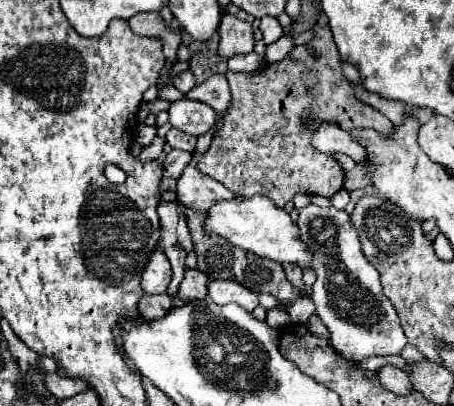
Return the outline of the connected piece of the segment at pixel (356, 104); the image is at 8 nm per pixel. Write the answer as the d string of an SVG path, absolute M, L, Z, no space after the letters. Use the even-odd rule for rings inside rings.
M313 25L311 31L313 31L313 39L309 43L293 47L293 51L289 51L289 55L283 61L265 65L261 67L263 71L259 69L255 73L233 73L233 71L225 73L229 87L231 87L233 101L227 107L223 115L223 125L213 137L209 149L199 157L197 169L203 175L217 179L229 191L243 195L243 197L265 195L277 207L285 207L285 203L291 201L297 193L333 197L337 191L343 189L345 173L333 155L325 155L311 145L313 133L323 123L335 123L345 131L371 127L383 137L393 135L393 123L385 115L381 115L377 109L373 109L371 105L359 101L355 97L351 83L343 77L339 51L333 43L329 27Z

